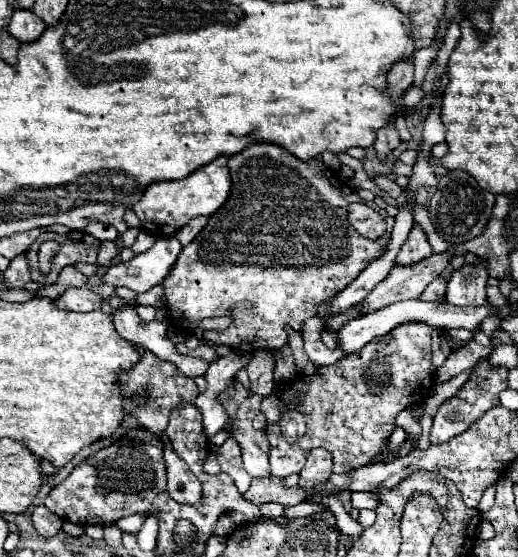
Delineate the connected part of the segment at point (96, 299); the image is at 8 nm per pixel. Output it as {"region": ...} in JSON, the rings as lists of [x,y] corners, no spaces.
{"region":[[[68,288],[62,296],[58,296],[56,300],[58,308],[68,308],[74,312],[92,312],[104,306],[104,298],[88,288]]]}

